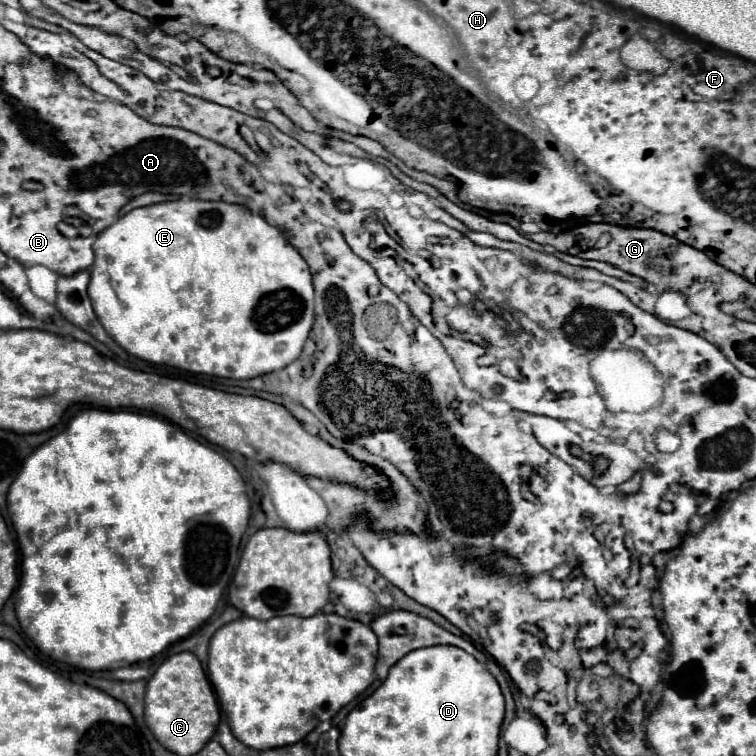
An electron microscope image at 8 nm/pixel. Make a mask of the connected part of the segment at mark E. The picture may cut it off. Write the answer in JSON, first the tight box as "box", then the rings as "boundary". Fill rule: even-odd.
{"box":[89,201,313,379],"boundary":[[[167,201],[157,203],[149,207],[139,207],[129,211],[127,215],[119,217],[111,227],[101,231],[95,241],[95,263],[91,267],[91,281],[89,281],[89,297],[95,309],[97,319],[101,321],[103,329],[133,357],[139,357],[149,363],[157,365],[169,365],[191,373],[205,373],[215,377],[229,377],[229,379],[253,379],[263,373],[279,371],[293,363],[313,325],[313,285],[311,285],[311,273],[305,263],[305,259],[283,239],[281,231],[277,227],[271,227],[263,217],[251,215],[251,211],[243,211],[239,205],[219,203],[219,201]]]}

